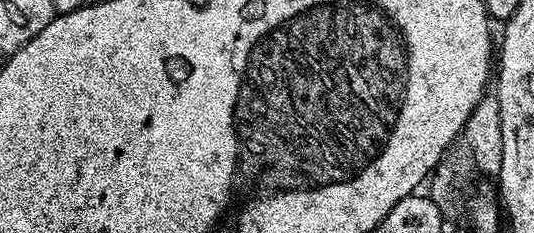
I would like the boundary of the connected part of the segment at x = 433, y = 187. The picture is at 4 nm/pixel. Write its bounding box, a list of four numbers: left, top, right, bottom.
[429,95,504,215]

